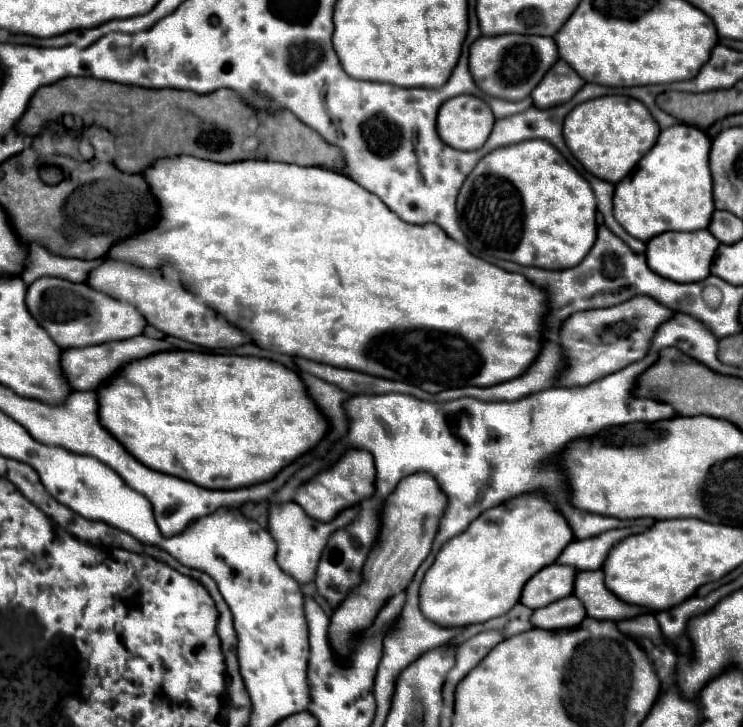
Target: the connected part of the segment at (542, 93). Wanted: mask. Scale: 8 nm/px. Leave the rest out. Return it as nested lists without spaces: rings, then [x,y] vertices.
[[[557,60],[547,76],[535,86],[535,92],[531,92],[533,104],[537,108],[553,108],[555,104],[563,104],[571,100],[581,88],[585,80],[563,60]]]

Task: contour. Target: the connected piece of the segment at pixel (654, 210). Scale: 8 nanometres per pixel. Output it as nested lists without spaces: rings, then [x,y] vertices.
[[[677,124],[661,132],[657,144],[639,160],[637,168],[615,186],[615,218],[635,238],[647,242],[669,230],[691,232],[707,228],[713,206],[713,178],[709,170],[711,138],[703,130]]]

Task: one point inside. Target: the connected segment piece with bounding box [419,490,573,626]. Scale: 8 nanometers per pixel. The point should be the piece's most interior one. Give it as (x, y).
(478, 575)

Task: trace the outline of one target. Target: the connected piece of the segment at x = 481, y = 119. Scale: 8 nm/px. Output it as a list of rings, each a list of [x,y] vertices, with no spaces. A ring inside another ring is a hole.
[[[455,96],[439,108],[439,138],[457,150],[477,150],[485,144],[495,124],[491,108],[477,96]]]

